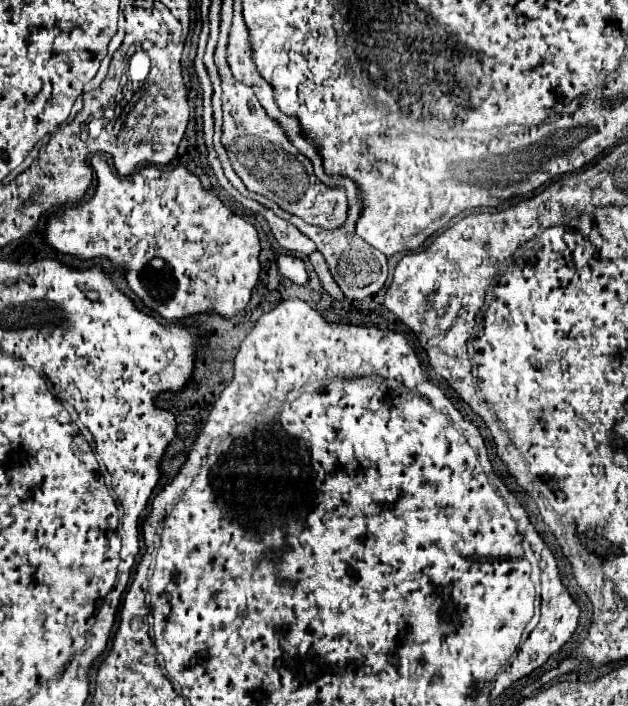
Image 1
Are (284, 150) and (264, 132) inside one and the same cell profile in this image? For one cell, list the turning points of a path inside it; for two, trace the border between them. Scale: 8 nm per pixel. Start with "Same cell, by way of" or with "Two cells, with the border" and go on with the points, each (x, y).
Same cell, by way of (278, 146)

